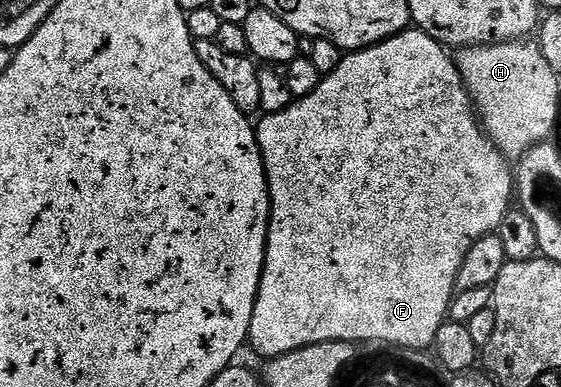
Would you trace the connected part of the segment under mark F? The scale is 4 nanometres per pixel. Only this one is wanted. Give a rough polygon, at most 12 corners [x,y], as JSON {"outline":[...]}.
{"outline":[[417,26],[257,121],[249,347],[429,349],[511,161]]}

